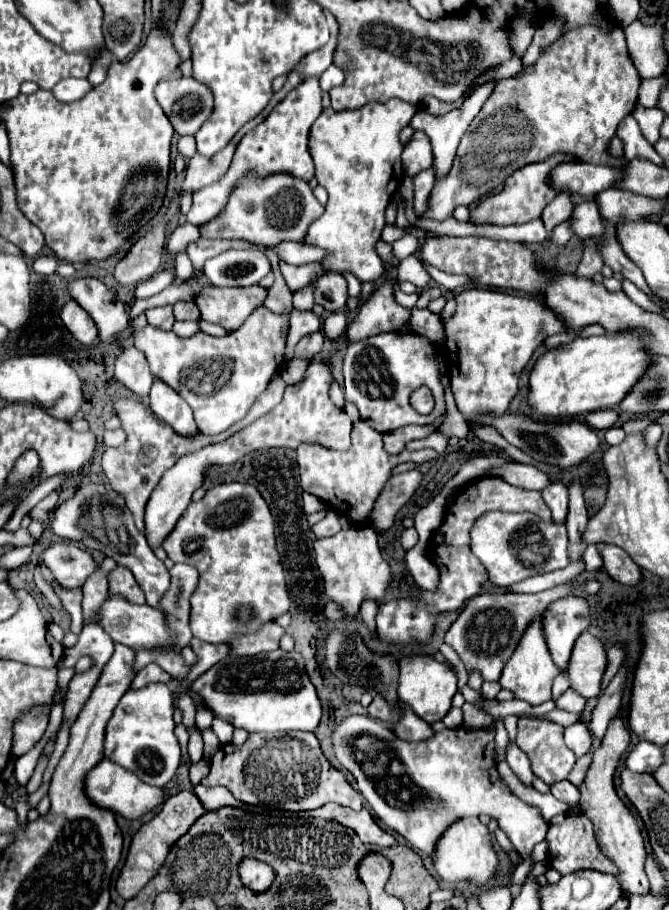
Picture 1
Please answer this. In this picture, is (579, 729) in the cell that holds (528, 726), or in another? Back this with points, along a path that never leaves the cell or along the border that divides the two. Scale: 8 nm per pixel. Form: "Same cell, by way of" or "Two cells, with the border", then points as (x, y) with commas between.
Two cells, with the border (564, 728), (563, 737), (565, 745), (569, 749), (571, 749), (571, 751), (575, 753), (575, 755), (578, 758)

